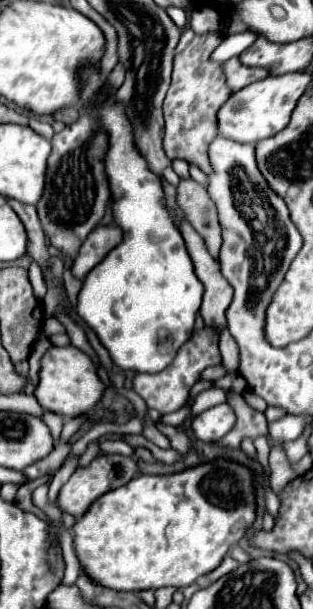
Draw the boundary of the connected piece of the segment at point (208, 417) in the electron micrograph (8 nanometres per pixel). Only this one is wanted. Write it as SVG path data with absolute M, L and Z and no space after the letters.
M216 405L192 419L192 431L196 439L204 443L212 443L222 439L228 431L232 431L236 423L236 415L230 405Z

